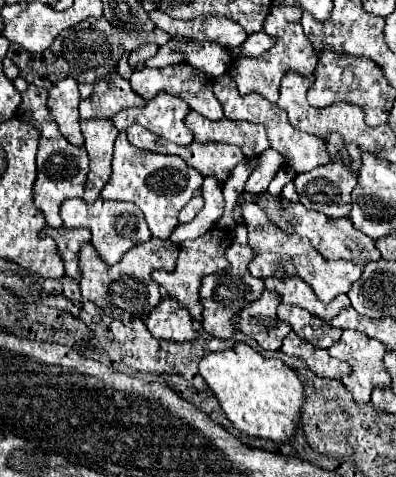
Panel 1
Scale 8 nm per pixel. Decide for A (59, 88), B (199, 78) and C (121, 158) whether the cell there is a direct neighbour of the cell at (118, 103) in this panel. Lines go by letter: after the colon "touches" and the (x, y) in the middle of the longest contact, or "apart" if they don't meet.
A: touches (78, 110)
B: touches (136, 91)
C: apart

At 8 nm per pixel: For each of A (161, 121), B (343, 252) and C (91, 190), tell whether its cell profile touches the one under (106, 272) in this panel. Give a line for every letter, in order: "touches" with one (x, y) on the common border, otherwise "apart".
A: apart
B: apart
C: apart

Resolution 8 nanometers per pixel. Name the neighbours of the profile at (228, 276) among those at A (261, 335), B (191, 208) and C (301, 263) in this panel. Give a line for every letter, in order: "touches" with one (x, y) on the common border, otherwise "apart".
A: touches (243, 309)
B: apart
C: touches (250, 261)

